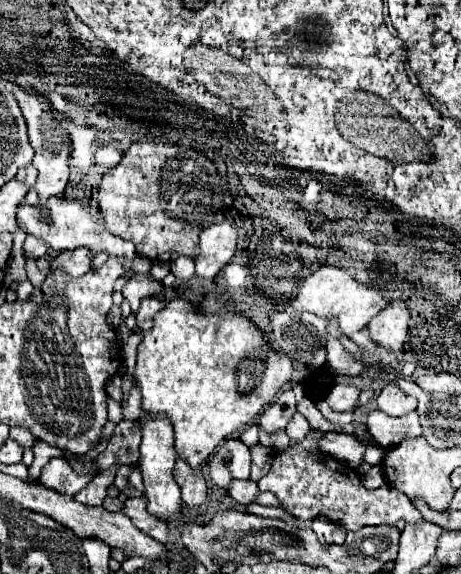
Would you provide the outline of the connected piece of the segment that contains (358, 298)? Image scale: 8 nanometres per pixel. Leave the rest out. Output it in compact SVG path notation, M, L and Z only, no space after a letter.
M323 266L321 270L317 270L309 278L305 278L305 282L301 284L301 290L295 296L295 300L291 302L291 306L297 314L311 312L317 316L333 316L339 322L341 332L351 336L353 332L363 330L369 324L369 320L387 306L387 300L375 288L365 288L365 286L357 284L343 270L333 268L333 266Z

